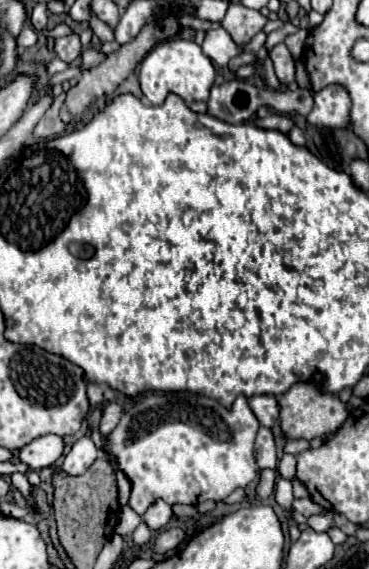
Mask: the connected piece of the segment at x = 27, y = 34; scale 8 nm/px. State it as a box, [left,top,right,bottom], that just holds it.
[17,23,37,47]

